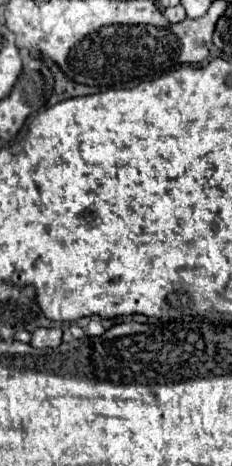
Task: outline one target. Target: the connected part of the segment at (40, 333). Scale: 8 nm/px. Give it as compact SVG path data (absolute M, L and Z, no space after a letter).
M38 328L32 332L30 346L34 348L58 348L62 342L62 328Z

